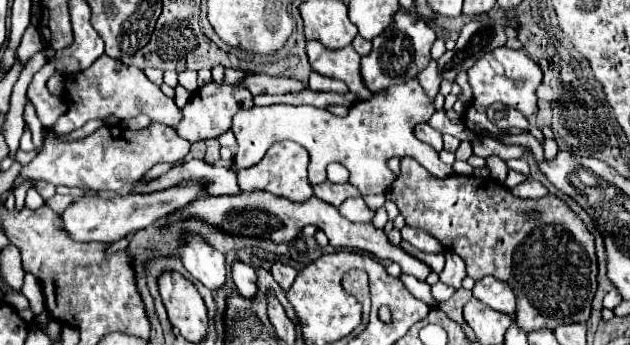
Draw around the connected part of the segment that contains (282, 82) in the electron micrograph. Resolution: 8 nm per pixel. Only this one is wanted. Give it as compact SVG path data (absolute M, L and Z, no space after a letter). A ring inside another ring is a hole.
M253 74L243 82L247 90L257 96L257 94L289 94L289 92L301 92L305 90L305 84L297 78L273 78L267 74Z

